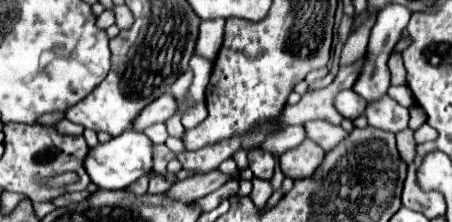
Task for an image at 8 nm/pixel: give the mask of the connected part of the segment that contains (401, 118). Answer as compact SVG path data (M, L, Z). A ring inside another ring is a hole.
M384 95L366 107L366 119L376 129L398 133L408 127L408 109Z

